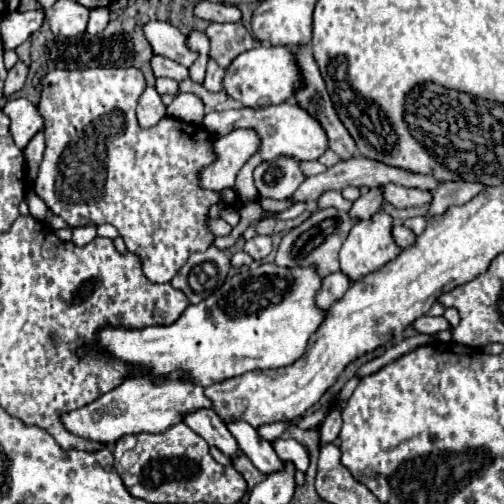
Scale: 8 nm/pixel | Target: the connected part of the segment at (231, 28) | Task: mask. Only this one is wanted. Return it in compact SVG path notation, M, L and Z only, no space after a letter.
M212 22L206 28L206 36L210 38L210 58L218 62L220 68L228 68L232 60L250 50L254 46L254 38L250 32L240 24L216 24Z

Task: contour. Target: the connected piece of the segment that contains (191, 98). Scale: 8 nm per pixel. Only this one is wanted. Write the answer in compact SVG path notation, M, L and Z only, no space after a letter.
M178 94L174 102L168 106L168 116L200 126L204 118L204 104L194 94Z

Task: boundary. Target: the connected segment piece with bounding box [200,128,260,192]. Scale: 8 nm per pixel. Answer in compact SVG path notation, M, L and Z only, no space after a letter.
M252 128L232 130L230 134L216 138L214 150L218 154L218 160L200 174L202 186L214 192L232 188L236 174L258 152L258 148L260 138Z

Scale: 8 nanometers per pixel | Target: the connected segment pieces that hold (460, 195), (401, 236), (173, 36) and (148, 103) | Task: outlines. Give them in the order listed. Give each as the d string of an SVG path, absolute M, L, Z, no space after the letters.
M458 180L458 182L444 182L438 186L436 194L434 194L434 200L430 204L430 212L426 218L430 216L436 216L440 212L446 212L452 204L466 204L468 200L472 200L484 186L478 184L478 182L464 182L464 180Z
M396 224L396 226L394 226L394 240L396 240L396 244L398 244L400 248L408 248L408 246L414 244L416 234L414 234L410 228L406 228L406 226L402 226L402 224Z
M148 22L144 26L144 34L148 38L148 42L152 44L154 54L158 56L166 56L186 68L190 68L196 60L196 52L192 52L186 46L186 36L174 28L168 22Z
M146 88L138 100L138 122L142 128L158 124L166 116L166 106L154 88Z

